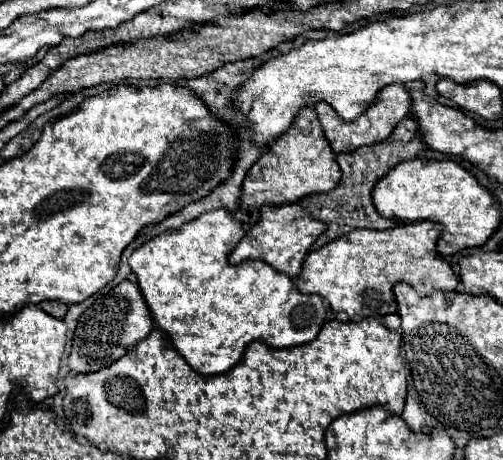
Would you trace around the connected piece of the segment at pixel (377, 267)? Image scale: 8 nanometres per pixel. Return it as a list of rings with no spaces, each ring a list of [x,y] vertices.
[[[435,222],[397,224],[389,230],[359,228],[315,252],[309,252],[301,274],[295,278],[295,286],[301,294],[317,294],[325,298],[333,312],[345,312],[349,318],[393,314],[393,286],[397,282],[415,286],[419,294],[451,292],[457,288],[459,278],[455,278],[453,266],[449,266],[449,262],[435,250],[439,234],[441,226]]]

